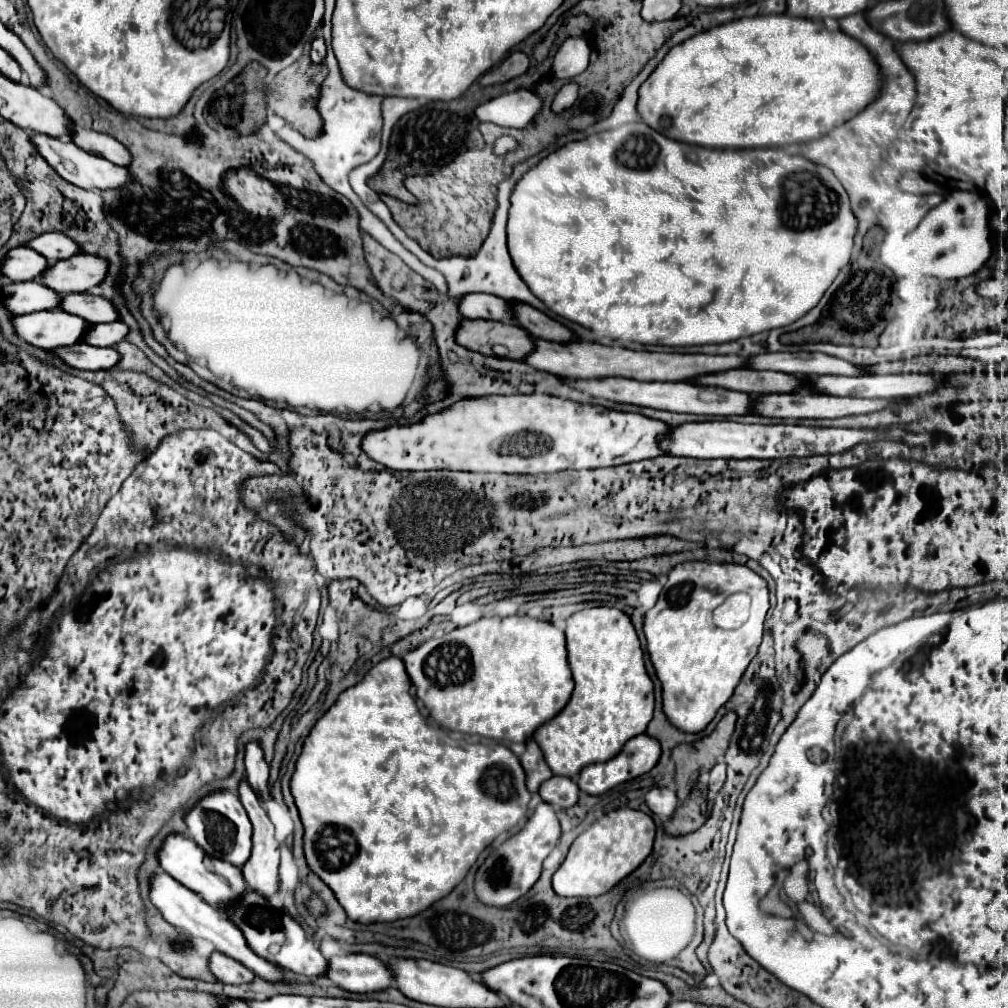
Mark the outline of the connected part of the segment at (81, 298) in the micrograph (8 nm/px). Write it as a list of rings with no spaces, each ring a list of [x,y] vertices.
[[[87,292],[67,294],[61,302],[61,308],[65,312],[71,312],[71,314],[77,314],[77,316],[85,318],[91,324],[119,320],[119,312],[113,306],[113,302],[99,296],[99,294],[87,294]]]

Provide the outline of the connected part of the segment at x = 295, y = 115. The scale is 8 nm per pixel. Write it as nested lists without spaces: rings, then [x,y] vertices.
[[[305,48],[303,56],[281,70],[277,76],[267,80],[267,106],[281,118],[285,118],[293,128],[297,128],[307,138],[317,138],[323,130],[321,114],[317,114],[317,98],[321,94],[321,84],[327,78],[327,68],[323,64],[313,64],[309,58],[309,48]]]

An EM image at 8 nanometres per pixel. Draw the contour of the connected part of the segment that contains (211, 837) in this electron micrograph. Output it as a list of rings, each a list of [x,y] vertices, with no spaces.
[[[229,790],[213,792],[205,796],[187,816],[185,822],[191,832],[191,840],[201,846],[209,856],[221,858],[233,866],[243,866],[251,854],[251,822],[241,806],[237,794]]]

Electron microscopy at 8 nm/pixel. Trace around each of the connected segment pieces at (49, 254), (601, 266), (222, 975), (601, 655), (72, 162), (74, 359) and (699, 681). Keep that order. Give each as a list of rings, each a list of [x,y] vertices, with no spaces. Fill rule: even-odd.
[[[61,232],[41,234],[39,238],[33,238],[27,246],[33,248],[35,252],[43,254],[51,264],[59,262],[59,260],[65,260],[65,258],[71,258],[71,256],[75,256],[75,254],[81,252],[79,244],[73,242],[71,238],[67,238]]]
[[[645,122],[623,124],[619,130],[607,130],[579,142],[569,142],[543,158],[515,186],[507,224],[507,244],[513,264],[529,290],[533,290],[549,310],[601,336],[663,346],[723,344],[771,328],[789,326],[817,306],[835,276],[851,262],[855,234],[857,218],[849,206],[849,196],[829,168],[809,162],[801,158],[801,154],[787,154],[781,148],[717,150],[693,146],[665,138]],[[705,306],[707,316],[697,316]]]
[[[213,952],[209,956],[209,970],[223,984],[247,984],[255,976],[241,962],[233,960],[233,958],[229,958],[229,956],[221,954],[221,952]]]
[[[599,606],[599,608],[575,612],[573,616],[567,618],[565,636],[567,636],[569,666],[573,672],[575,690],[567,706],[553,720],[543,724],[533,738],[541,746],[553,774],[575,780],[585,766],[611,760],[621,752],[625,742],[629,742],[631,738],[647,730],[647,724],[651,722],[655,710],[655,688],[643,662],[643,652],[641,652],[637,632],[629,616],[623,614],[621,610]]]
[[[45,134],[33,136],[31,140],[37,146],[39,154],[49,162],[49,166],[61,178],[65,178],[67,182],[71,182],[71,184],[75,184],[75,186],[79,186],[83,190],[111,190],[111,188],[121,188],[121,186],[127,186],[129,182],[133,182],[133,176],[129,174],[127,168],[115,166],[115,164],[111,164],[109,160],[105,160],[101,156],[89,154],[83,148],[77,148],[77,144],[71,142],[71,140],[65,142],[65,140],[59,140],[59,138],[45,136]]]
[[[73,344],[55,350],[69,366],[79,370],[111,370],[119,364],[121,356],[115,348],[97,348],[91,344]]]
[[[685,562],[671,568],[667,582],[651,610],[645,612],[645,638],[651,662],[655,666],[657,678],[663,686],[663,708],[671,724],[685,732],[701,732],[717,714],[717,710],[731,698],[735,686],[739,684],[745,668],[757,654],[763,636],[763,622],[769,610],[769,590],[767,582],[741,564],[709,564],[709,562]],[[735,592],[747,592],[753,600],[749,620],[737,630],[721,630],[713,624],[713,610]]]

